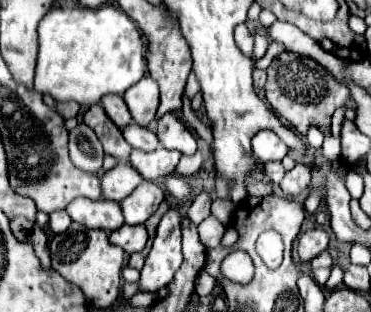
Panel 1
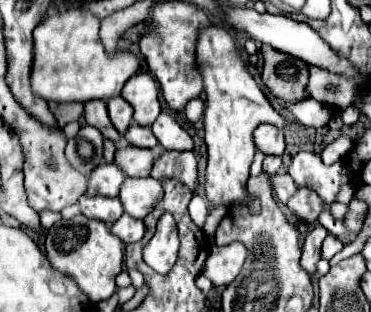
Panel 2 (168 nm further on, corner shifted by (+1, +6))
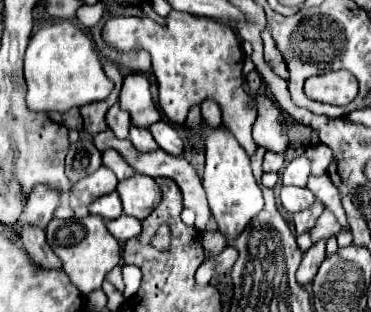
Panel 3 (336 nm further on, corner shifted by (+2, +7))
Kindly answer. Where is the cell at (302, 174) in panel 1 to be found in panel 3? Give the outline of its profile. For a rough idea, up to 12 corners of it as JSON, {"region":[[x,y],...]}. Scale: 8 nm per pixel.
{"region":[[316,200],[310,208],[296,213],[297,235],[311,230],[325,206]]}

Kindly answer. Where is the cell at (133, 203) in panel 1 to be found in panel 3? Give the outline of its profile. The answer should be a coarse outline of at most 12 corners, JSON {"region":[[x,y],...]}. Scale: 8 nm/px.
{"region":[[143,174],[121,180],[123,212],[145,220],[161,200],[157,182]]}

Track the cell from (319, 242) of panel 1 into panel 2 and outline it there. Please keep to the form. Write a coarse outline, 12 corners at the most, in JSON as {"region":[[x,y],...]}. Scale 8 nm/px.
{"region":[[316,225],[302,247],[302,269],[316,273],[328,231]]}

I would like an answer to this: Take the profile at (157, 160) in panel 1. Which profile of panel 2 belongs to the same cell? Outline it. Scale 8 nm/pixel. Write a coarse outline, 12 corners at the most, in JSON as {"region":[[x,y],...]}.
{"region":[[154,149],[116,151],[114,163],[128,177],[148,177]]}

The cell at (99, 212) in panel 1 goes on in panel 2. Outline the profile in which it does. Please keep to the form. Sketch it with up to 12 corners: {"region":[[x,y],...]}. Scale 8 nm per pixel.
{"region":[[80,197],[82,215],[118,221],[124,213],[118,197]]}

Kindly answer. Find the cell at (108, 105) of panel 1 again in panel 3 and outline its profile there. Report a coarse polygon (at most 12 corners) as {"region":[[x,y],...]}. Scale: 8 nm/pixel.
{"region":[[119,104],[107,112],[107,124],[117,138],[127,138],[129,112]]}

